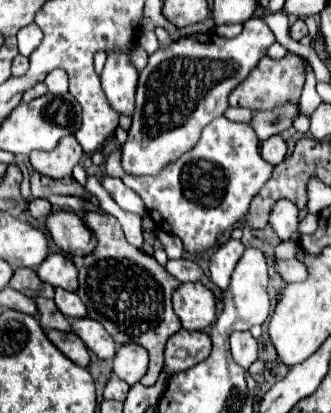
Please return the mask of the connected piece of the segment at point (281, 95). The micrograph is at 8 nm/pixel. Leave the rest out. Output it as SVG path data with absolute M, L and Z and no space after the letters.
M287 54L281 60L271 60L269 56L263 56L255 72L251 72L247 80L231 92L229 106L251 108L251 110L271 110L287 102L297 102L305 84L305 74L307 74L307 60L299 54Z

